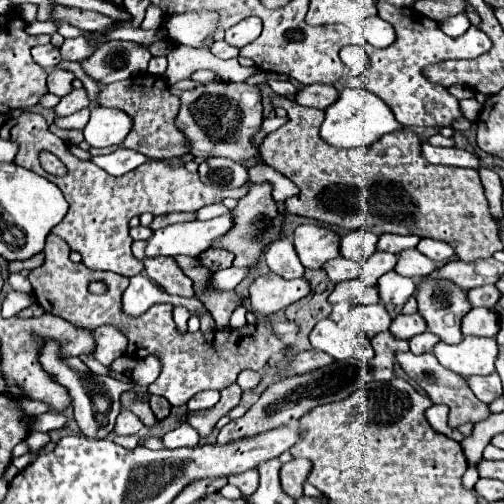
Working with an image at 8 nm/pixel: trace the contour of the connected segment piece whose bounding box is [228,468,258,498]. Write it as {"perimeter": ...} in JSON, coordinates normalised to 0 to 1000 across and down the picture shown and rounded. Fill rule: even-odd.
{"perimeter":[[[488,933],[484,940],[464,940],[460,948],[452,948],[452,960],[464,960],[480,972],[484,988],[500,984],[508,976],[508,964],[512,964],[512,933]]]}

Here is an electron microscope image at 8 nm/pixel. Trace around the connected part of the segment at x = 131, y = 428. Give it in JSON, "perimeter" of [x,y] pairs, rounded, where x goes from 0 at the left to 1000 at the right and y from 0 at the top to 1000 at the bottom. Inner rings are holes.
{"perimeter":[[[242,813],[230,833],[226,861],[258,865],[258,861],[274,861],[274,857],[286,857],[286,841],[278,837],[278,829],[270,821],[262,821],[258,813]]]}

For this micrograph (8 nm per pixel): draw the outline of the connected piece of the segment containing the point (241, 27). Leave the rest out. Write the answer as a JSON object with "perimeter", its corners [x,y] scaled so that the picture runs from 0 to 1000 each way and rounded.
{"perimeter":[[[500,32],[500,36],[488,36],[488,40],[472,44],[468,52],[452,56],[444,63],[444,79],[468,95],[480,95],[480,91],[504,83],[516,71],[516,63],[520,63],[520,44],[508,32]]]}

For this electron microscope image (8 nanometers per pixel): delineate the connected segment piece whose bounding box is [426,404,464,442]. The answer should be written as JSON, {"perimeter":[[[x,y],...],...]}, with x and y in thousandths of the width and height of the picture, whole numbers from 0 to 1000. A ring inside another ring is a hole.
{"perimeter":[[[861,802],[857,810],[845,813],[845,829],[849,829],[853,845],[857,845],[865,857],[873,857],[873,861],[881,861],[881,865],[889,865],[889,869],[897,869],[897,873],[905,873],[905,877],[917,877],[917,873],[921,873],[921,865],[917,865],[909,853],[897,853],[897,849],[889,845],[889,806],[881,806],[881,802]]]}

